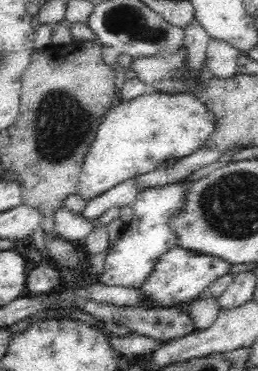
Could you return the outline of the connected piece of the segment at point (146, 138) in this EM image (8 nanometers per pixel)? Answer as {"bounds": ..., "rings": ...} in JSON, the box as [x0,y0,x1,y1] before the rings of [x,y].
{"bounds":[78,92,215,202],"rings":[[[152,92],[129,101],[121,101],[118,106],[110,108],[103,115],[101,125],[95,133],[96,139],[85,153],[78,183],[78,194],[88,202],[89,199],[101,195],[104,191],[125,180],[157,169],[167,159],[178,160],[186,155],[191,155],[206,145],[213,131],[215,131],[215,115],[209,111],[203,99],[193,96],[191,93]]]}

